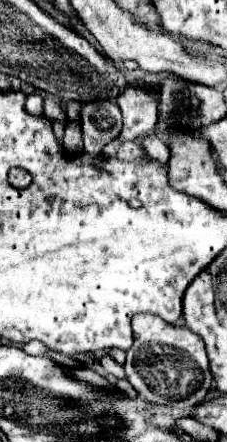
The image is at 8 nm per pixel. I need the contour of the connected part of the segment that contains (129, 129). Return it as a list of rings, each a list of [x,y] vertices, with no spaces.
[[[134,83],[120,97],[118,107],[122,109],[124,127],[120,131],[120,141],[144,139],[154,133],[158,123],[158,95],[148,89],[148,85]]]

